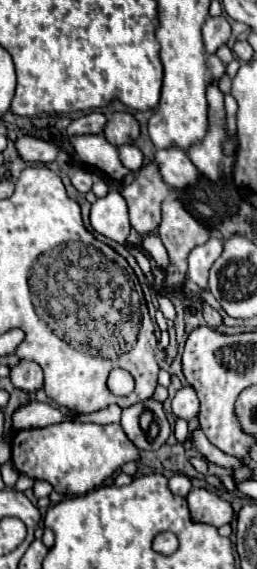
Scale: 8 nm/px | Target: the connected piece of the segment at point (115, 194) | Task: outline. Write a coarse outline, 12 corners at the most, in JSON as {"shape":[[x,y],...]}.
{"shape":[[109,190],[91,206],[91,226],[119,244],[131,224],[127,202]]}

